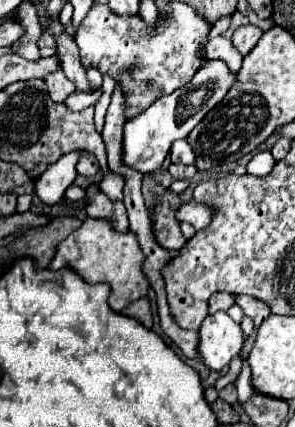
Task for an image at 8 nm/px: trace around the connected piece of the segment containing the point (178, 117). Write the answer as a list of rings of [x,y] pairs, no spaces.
[[[204,58],[204,66],[200,66],[200,70],[188,84],[180,86],[176,92],[164,98],[156,98],[156,102],[152,102],[148,110],[128,120],[124,128],[124,162],[140,170],[142,174],[158,170],[170,150],[170,144],[174,140],[186,138],[194,130],[194,126],[224,100],[224,94],[228,94],[230,86],[236,84],[236,78],[238,74],[228,70],[224,60]]]

